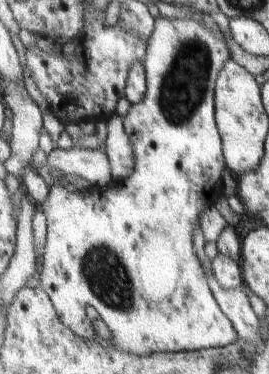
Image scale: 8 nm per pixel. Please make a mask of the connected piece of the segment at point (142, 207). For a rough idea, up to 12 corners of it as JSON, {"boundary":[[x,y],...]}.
{"boundary":[[161,16],[134,173],[52,186],[40,285],[87,343],[224,347],[192,231],[222,195],[219,34]]}

